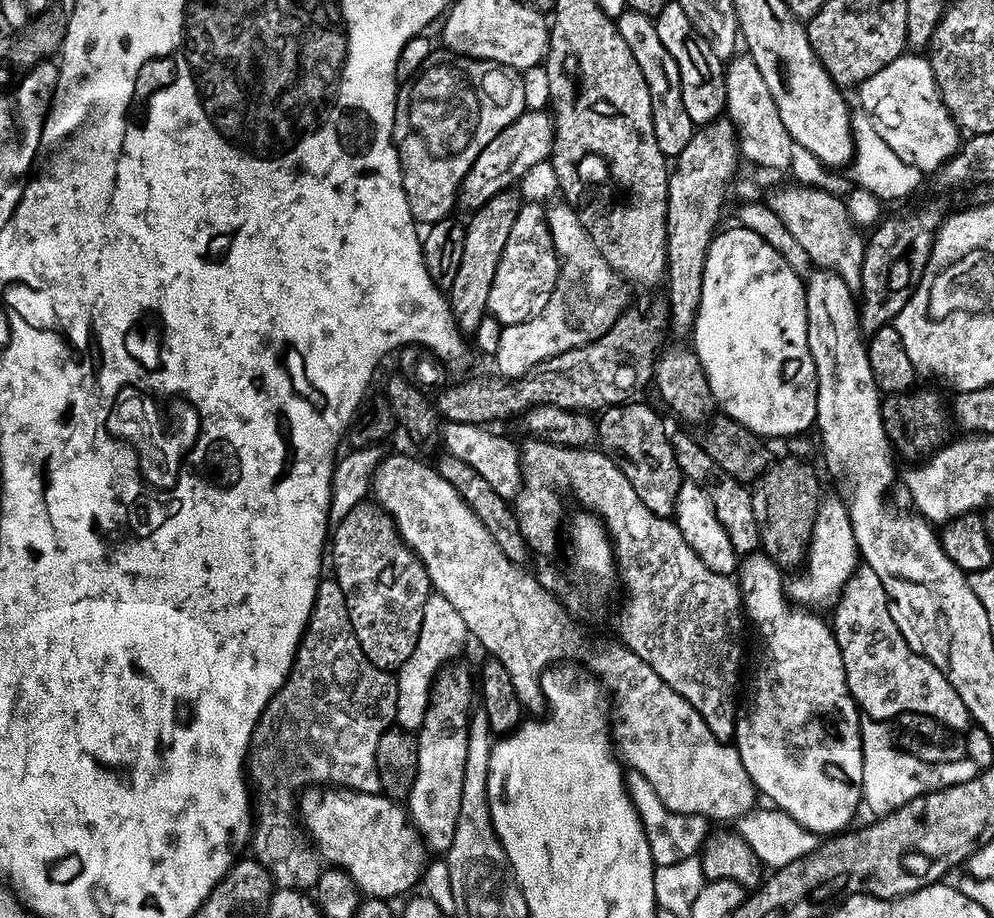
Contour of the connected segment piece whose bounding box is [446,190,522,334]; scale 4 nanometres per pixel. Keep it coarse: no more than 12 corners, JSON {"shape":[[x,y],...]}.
{"shape":[[505,190],[471,213],[446,290],[464,334],[489,315],[490,286],[521,201]]}

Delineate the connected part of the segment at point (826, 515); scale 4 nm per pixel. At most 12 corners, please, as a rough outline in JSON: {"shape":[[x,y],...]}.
{"shape":[[821,499],[786,595],[831,609],[858,567],[843,499]]}

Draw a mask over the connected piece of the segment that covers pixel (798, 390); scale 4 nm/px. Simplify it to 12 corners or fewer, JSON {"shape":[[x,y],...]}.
{"shape":[[754,230],[712,237],[690,340],[755,436],[815,425],[806,284]]}

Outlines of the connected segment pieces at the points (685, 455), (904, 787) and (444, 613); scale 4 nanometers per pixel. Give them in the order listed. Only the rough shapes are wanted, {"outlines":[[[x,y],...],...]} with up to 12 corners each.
{"outlines":[[[671,433],[683,479],[706,490],[737,557],[760,548],[751,491],[703,443]],[[861,719],[862,804],[887,816],[977,779],[974,761],[928,764]],[[429,594],[414,654],[395,673],[395,723],[419,730],[432,686],[470,633]]]}

